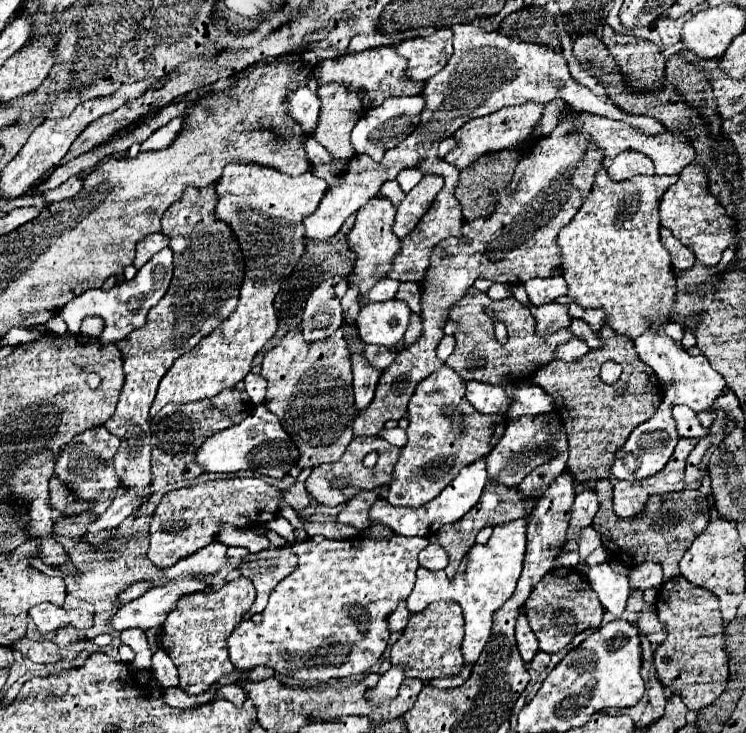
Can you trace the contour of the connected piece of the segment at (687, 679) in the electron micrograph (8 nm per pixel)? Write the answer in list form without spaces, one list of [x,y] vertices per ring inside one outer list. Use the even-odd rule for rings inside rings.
[[[676,576],[662,584],[662,590],[658,592],[658,598],[656,598],[656,610],[658,610],[658,620],[668,628],[666,642],[662,642],[654,652],[656,672],[662,680],[662,684],[668,690],[672,690],[676,696],[680,696],[688,710],[698,712],[698,710],[710,706],[726,690],[726,682],[730,678],[728,676],[728,660],[730,658],[724,652],[726,638],[724,638],[724,620],[722,620],[722,614],[718,608],[718,598],[710,590],[704,590],[704,588],[688,582],[686,578]]]

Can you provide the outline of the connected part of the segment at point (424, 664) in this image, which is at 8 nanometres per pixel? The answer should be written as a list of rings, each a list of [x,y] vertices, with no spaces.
[[[434,602],[420,614],[412,614],[408,626],[392,648],[390,664],[406,668],[406,678],[432,680],[440,676],[454,676],[462,666],[462,638],[464,638],[464,618],[458,602]]]

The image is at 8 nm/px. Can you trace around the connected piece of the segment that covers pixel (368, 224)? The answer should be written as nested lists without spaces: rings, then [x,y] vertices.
[[[372,198],[368,204],[364,204],[356,212],[356,224],[348,232],[348,244],[358,254],[356,266],[352,270],[350,284],[358,286],[360,294],[366,296],[366,292],[382,278],[386,278],[386,272],[392,268],[392,258],[400,252],[400,238],[392,232],[396,208],[388,198]]]

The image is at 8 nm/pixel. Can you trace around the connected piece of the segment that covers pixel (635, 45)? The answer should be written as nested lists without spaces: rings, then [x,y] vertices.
[[[604,24],[602,38],[632,88],[656,90],[662,86],[666,58],[660,46],[644,38],[614,32],[608,24]]]

